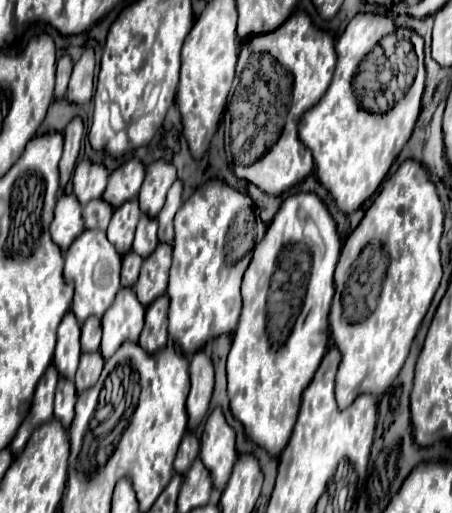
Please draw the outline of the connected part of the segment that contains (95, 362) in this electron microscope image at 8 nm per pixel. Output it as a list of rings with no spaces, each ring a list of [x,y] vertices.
[[[100,352],[82,354],[80,366],[78,366],[78,372],[76,372],[76,378],[74,378],[76,390],[78,392],[84,392],[84,390],[92,388],[96,384],[96,380],[100,378],[102,366],[104,366],[104,358],[102,358]]]

